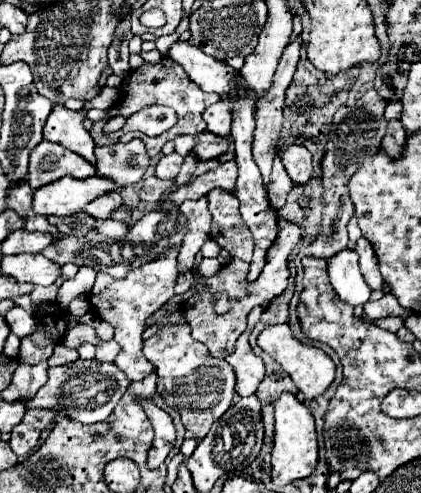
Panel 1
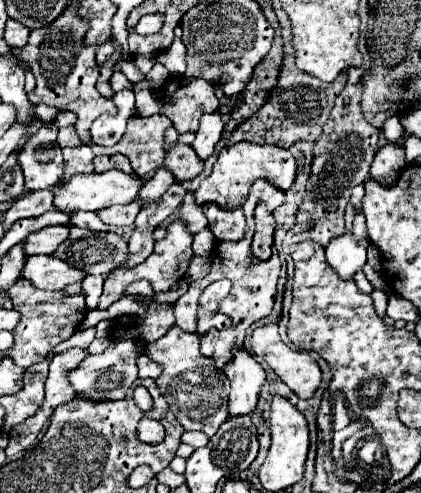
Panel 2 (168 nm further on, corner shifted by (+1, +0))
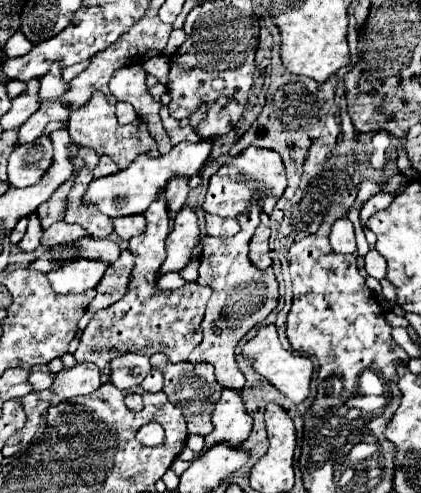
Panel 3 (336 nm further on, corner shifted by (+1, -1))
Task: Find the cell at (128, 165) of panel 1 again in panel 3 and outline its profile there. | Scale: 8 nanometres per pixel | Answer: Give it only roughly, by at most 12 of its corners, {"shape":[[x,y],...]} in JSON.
{"shape":[[101,156],[93,170],[95,178],[119,172],[109,156]]}

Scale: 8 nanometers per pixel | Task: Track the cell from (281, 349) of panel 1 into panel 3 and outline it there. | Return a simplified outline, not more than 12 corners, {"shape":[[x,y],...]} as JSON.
{"shape":[[275,324],[243,354],[295,404],[309,396],[313,362],[287,352]]}

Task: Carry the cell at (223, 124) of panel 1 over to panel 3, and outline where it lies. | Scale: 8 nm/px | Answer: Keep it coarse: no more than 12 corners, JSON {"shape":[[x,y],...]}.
{"shape":[[213,140],[95,178],[83,198],[109,218],[141,214],[171,176],[197,174]]}

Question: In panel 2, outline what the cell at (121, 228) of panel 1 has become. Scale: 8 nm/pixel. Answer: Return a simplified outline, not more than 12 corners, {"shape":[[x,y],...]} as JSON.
{"shape":[[71,213],[69,225],[107,233],[97,213]]}

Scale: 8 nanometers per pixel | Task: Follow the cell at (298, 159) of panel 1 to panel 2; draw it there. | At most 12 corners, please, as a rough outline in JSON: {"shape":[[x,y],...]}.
{"shape":[[235,143],[195,191],[199,205],[235,209],[255,179],[281,191],[295,157],[275,145]]}

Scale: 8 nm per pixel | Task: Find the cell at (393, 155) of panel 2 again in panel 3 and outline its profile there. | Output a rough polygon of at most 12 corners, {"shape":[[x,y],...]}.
{"shape":[[379,190],[363,204],[361,222],[387,208],[395,196]]}

